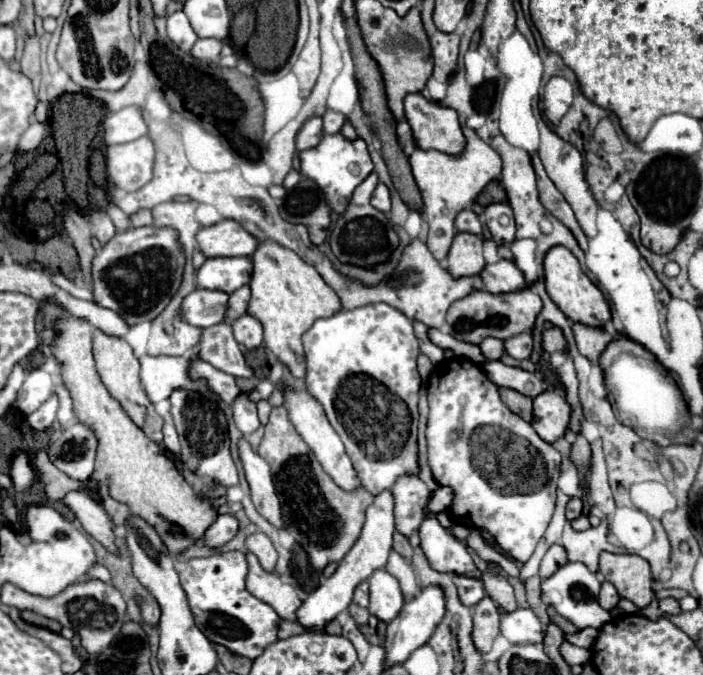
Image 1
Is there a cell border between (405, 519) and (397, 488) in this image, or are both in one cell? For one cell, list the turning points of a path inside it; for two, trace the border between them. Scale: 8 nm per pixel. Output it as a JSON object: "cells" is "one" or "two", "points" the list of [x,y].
{"cells":"one","points":[[402,521]]}

